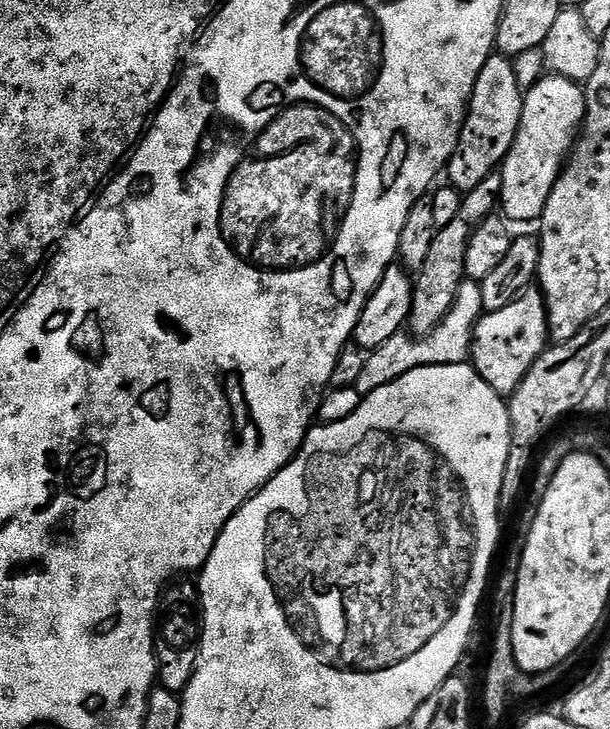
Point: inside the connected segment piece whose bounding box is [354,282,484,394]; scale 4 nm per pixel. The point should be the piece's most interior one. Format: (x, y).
(453, 336)

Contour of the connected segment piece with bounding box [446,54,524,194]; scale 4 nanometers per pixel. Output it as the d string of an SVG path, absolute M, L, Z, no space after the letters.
M493 54L486 66L482 66L478 82L474 82L472 99L468 101L468 111L460 131L460 141L446 169L447 183L451 187L462 194L474 190L474 186L486 182L486 178L503 165L514 146L523 105L524 92L518 86L518 78L514 78L511 59L503 54Z

